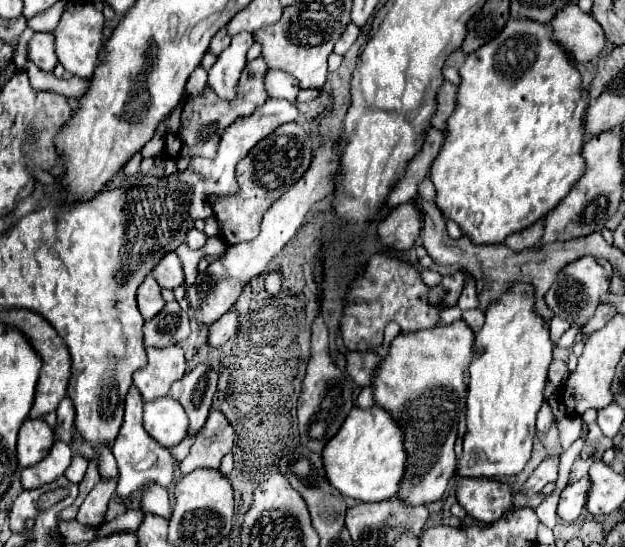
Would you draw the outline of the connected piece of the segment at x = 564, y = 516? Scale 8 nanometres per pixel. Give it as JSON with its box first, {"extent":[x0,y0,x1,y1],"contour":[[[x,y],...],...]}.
{"extent":[557,476,589,522],"contour":[[[585,476],[583,480],[571,484],[569,488],[565,488],[559,496],[559,506],[557,506],[557,516],[565,522],[575,522],[585,506],[585,496],[587,496],[587,488],[589,488],[589,478]]]}

